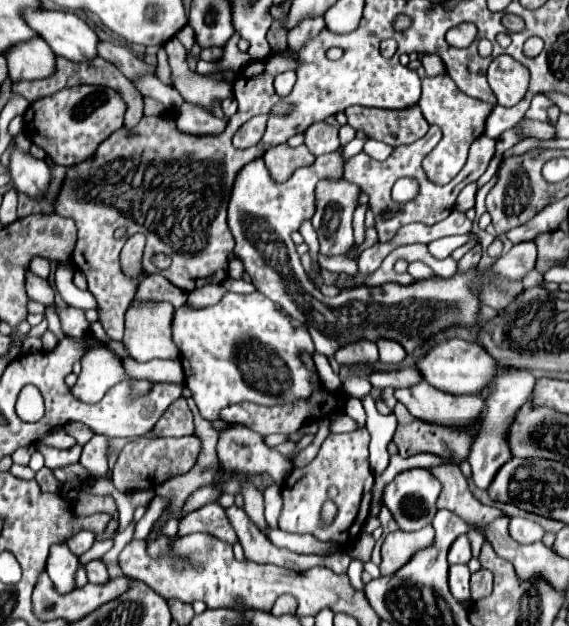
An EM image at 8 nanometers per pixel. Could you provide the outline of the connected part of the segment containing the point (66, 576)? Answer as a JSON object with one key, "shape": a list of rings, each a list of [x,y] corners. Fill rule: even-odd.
{"shape":[[[56,544],[50,548],[46,572],[56,584],[56,590],[70,592],[70,586],[74,586],[74,574],[78,567],[78,557],[69,550],[66,544]]]}

